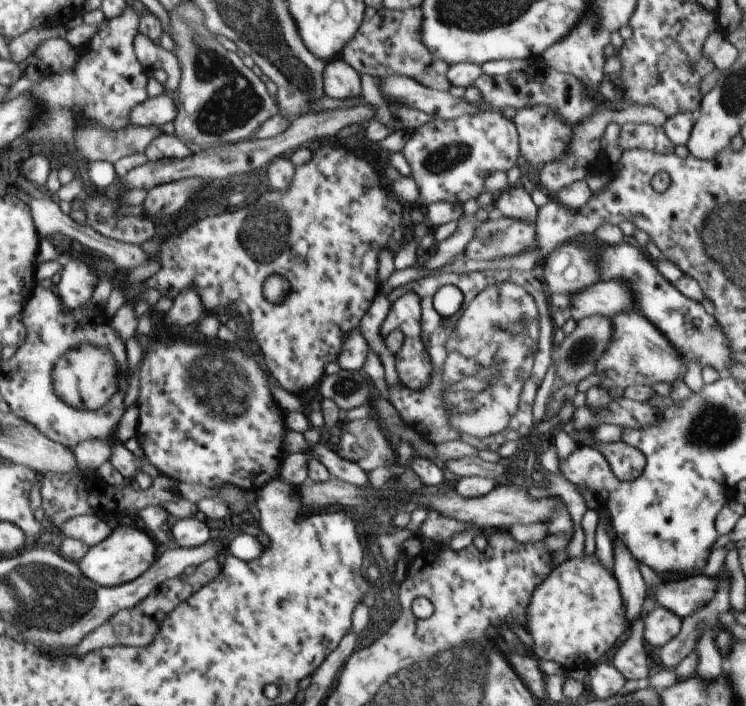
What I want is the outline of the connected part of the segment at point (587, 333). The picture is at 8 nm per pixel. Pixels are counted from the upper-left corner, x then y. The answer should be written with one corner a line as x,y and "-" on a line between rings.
586,316
577,322
574,331
565,336
559,345
554,344
551,359
554,362
556,378
560,378
564,384
579,384
592,374
596,374
596,366
604,351
608,350
610,342
614,336
614,326
612,326
612,318
610,316

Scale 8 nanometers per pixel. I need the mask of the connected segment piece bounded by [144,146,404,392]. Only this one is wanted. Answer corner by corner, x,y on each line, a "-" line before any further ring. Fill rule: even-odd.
321,146
312,152
311,159
300,166
295,166
294,176
292,178
292,186
288,190
268,190
260,194
260,196
253,196
245,204
240,206
238,210
225,210
222,214
212,214
212,216
206,216
194,224
190,224
186,230
178,231
174,236
165,240
164,244
160,246
156,240
146,242
144,248
148,250
148,254
152,254
152,259
159,261
162,264
162,268
153,277
146,279
146,286
157,288
162,295
175,298
180,293
194,288
202,300
202,306
205,310
214,314
218,312
218,308
222,306
220,312
227,312
227,304
242,304
245,311
251,314
251,324
253,333
256,340
264,353
266,364
271,373
274,374
275,379
280,383
281,387
286,388
288,392
296,392
296,390
302,390
302,388
310,388
310,386
316,386
316,382
322,378
324,374
324,366
328,362
334,362
338,358
338,352
342,348
342,340
346,338
346,334
360,324
360,318
368,312
372,300
376,296
378,288
376,288
376,254
380,248
390,248
394,252
390,254
396,254
398,248
400,248
400,242
402,242
402,210
400,210
400,204
396,202
396,196
390,196
388,190
384,190
378,174
374,172
374,168
348,154
346,150
342,148
330,148
330,146
-
272,274
278,274
282,278
286,278
290,282
290,294
288,298
284,298
284,302
280,304
272,304
266,300
264,296
264,282
272,276

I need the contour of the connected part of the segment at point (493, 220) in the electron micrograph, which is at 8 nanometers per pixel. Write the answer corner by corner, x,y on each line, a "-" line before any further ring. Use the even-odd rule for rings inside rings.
494,213
487,220
476,222
474,238
466,245
464,253
469,259
490,262
498,258
520,257
536,246
535,224

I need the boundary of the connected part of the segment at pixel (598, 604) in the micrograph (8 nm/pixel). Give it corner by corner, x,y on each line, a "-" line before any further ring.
587,509
581,523
585,533
584,554
556,566
558,570
538,586
538,594
534,594
534,602
530,602
530,614
526,614
526,630
534,640
532,652
542,660
558,662
568,670
596,664
600,656
631,629
624,620
626,608
622,610
621,584
613,570
598,562
595,550
598,522
598,510

